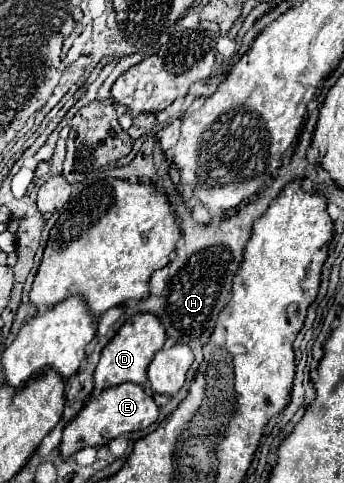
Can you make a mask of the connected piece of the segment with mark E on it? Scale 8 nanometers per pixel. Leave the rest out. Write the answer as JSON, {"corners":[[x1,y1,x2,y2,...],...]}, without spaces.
{"corners":[[125,383,125,385,117,385,113,389,105,389,97,395,93,395,93,399,89,399,85,403,85,407,77,413,77,417,73,417,65,425,63,439,59,443,59,455,61,455,61,459,69,459,71,455,79,453,81,449,85,449,89,445,93,445,93,447,107,445,111,439,115,439,123,433,133,433,133,431,153,425,157,421,157,415,159,415,159,409,153,403,153,397,143,387]]}

